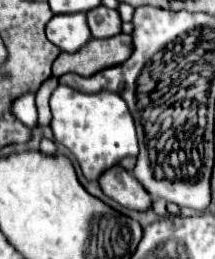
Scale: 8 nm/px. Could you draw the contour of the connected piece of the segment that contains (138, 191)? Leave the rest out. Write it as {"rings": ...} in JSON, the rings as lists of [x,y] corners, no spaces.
{"rings":[[[113,165],[113,169],[107,169],[107,173],[101,173],[101,181],[97,181],[97,183],[101,185],[105,195],[109,195],[111,199],[115,199],[117,203],[121,203],[129,209],[145,211],[151,207],[149,193],[121,165]]]}

